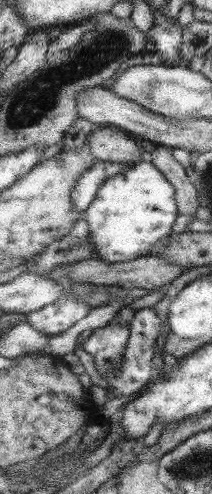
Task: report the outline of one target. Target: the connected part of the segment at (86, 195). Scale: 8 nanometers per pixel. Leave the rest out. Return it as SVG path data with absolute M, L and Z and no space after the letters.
M97 160L95 165L83 172L77 179L76 185L72 190L71 201L75 209L79 209L82 213L91 205L98 188L115 173L121 173L125 169L129 169L133 163L131 162L110 162Z

